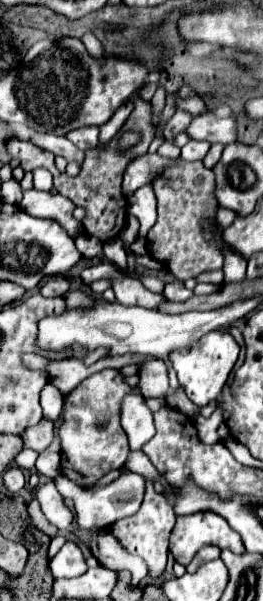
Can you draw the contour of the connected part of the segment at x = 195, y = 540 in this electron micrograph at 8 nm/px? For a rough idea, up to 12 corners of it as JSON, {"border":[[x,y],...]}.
{"border":[[211,511],[177,517],[169,541],[189,565],[205,545],[245,553],[241,537]]}

